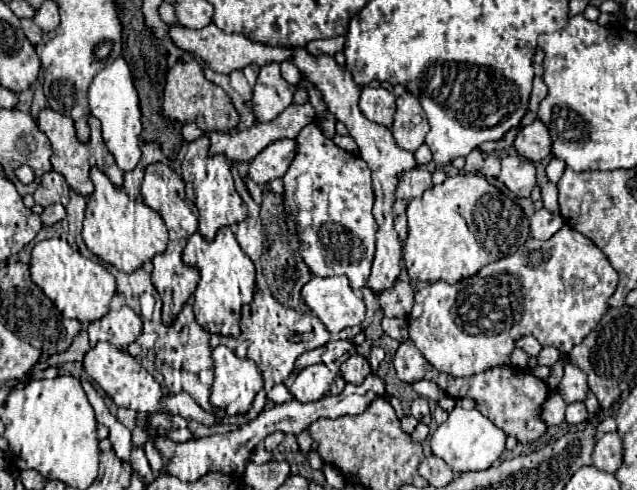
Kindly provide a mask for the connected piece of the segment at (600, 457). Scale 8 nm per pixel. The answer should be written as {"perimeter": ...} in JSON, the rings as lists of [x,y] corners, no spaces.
{"perimeter":[[[617,432],[599,436],[593,448],[593,466],[611,474],[617,472],[617,466],[621,466],[621,436]]]}

